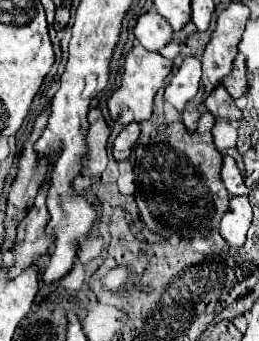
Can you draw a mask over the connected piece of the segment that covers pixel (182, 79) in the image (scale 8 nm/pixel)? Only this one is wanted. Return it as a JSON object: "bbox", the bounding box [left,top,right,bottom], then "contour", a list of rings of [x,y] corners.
{"bbox":[166,53,200,111],"contour":[[[190,53],[184,57],[182,65],[170,79],[170,85],[166,87],[166,101],[172,103],[178,111],[186,107],[186,103],[196,95],[200,83],[200,57]]]}

